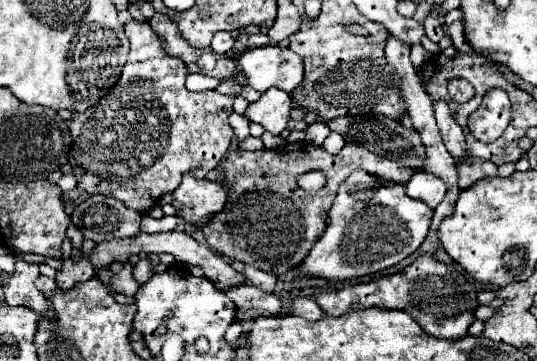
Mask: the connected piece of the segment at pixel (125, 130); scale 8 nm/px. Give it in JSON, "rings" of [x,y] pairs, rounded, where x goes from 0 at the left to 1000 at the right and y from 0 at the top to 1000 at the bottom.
{"rings":[[[246,53],[235,64],[231,86],[242,108],[242,152],[220,230],[194,274],[186,274],[182,291],[168,296],[160,313],[138,313],[134,330],[123,335],[134,374],[127,452],[134,457],[145,507],[134,529],[115,535],[115,557],[145,568],[160,546],[201,540],[223,551],[235,573],[257,590],[272,590],[298,562],[305,535],[320,535],[331,518],[343,479],[361,479],[361,490],[376,496],[387,474],[406,463],[436,380],[425,341],[436,266],[406,252],[350,252],[343,241],[343,219],[350,208],[346,180],[339,180],[335,163],[309,152],[298,108],[276,64],[257,64]]]}

